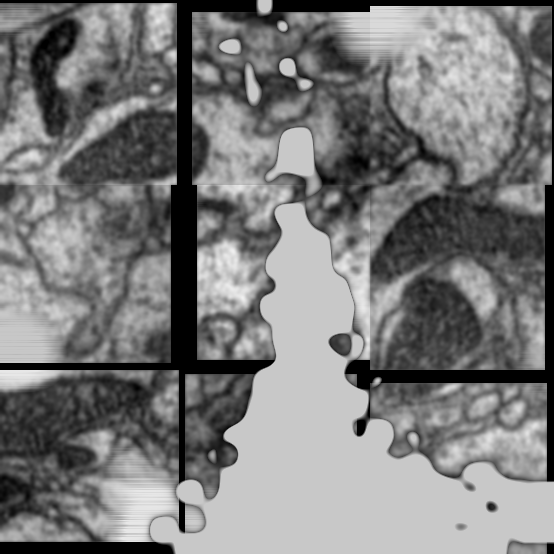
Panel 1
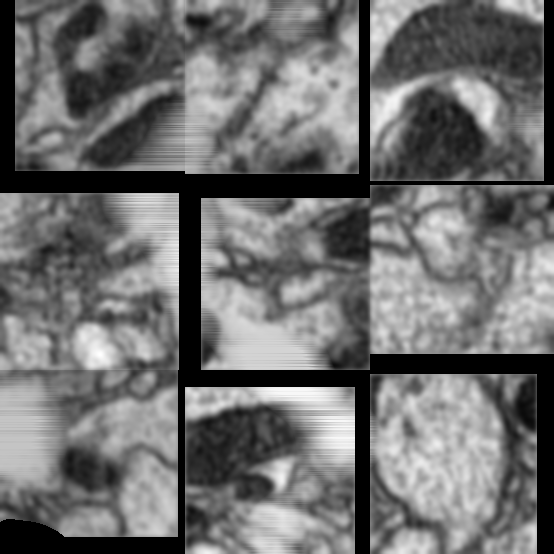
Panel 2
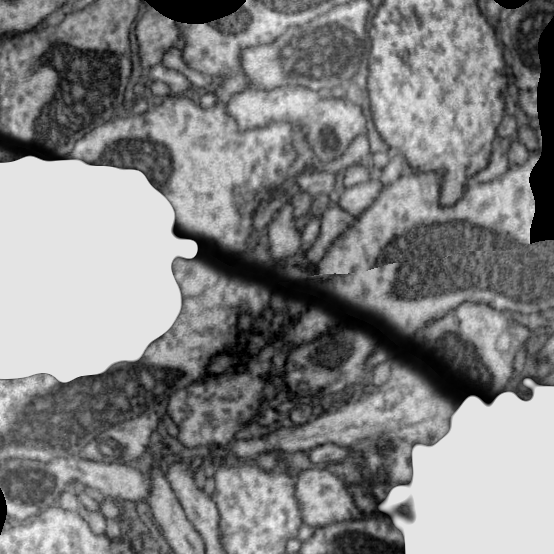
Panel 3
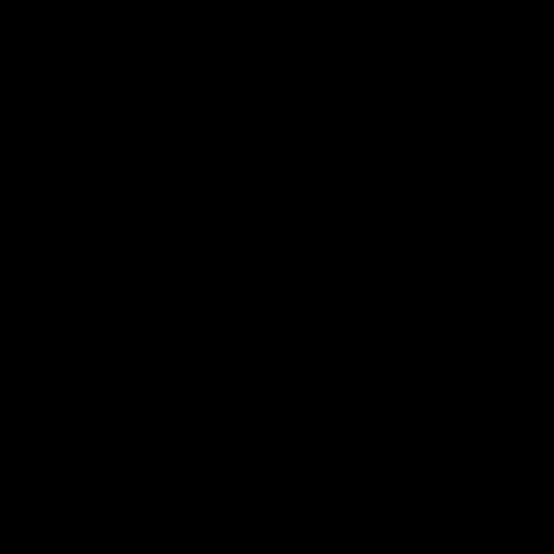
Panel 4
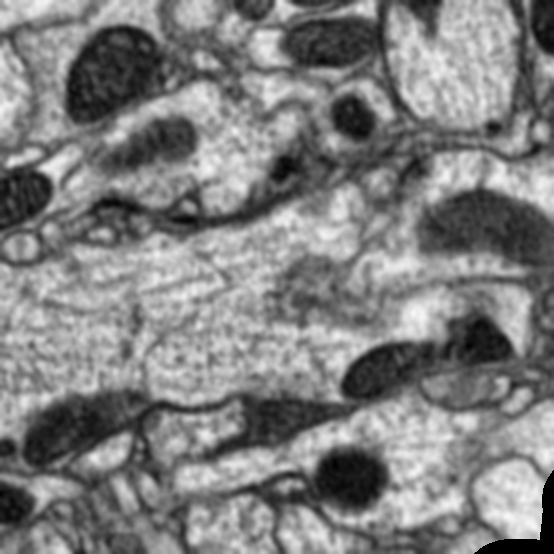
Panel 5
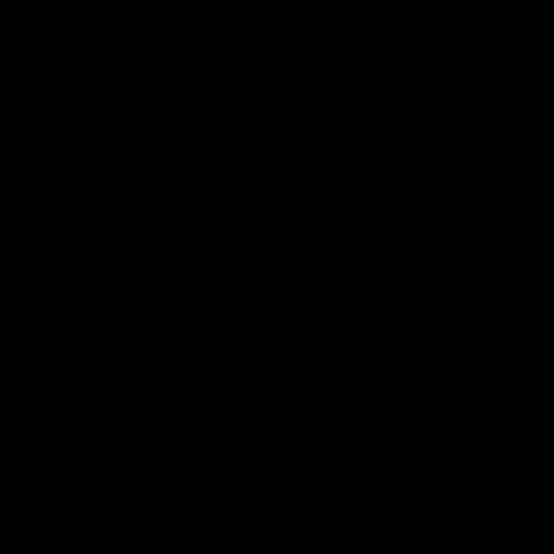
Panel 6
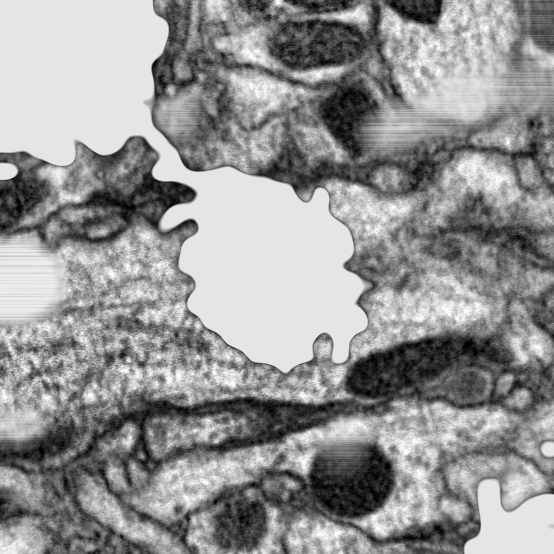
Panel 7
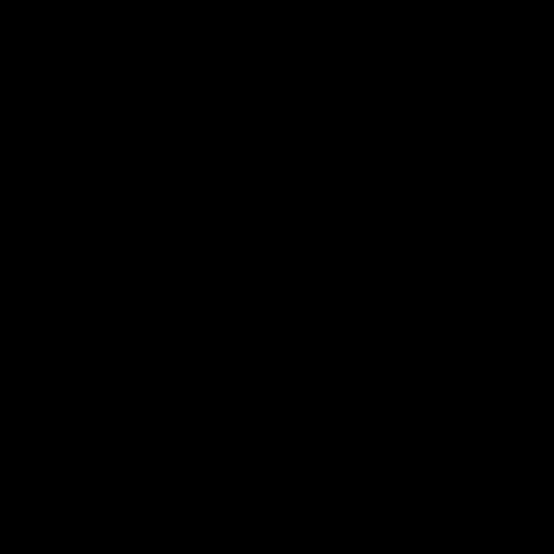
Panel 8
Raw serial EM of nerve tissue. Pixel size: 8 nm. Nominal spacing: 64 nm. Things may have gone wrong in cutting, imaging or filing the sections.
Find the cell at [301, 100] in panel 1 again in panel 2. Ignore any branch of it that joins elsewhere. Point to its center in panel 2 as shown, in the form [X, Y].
[307, 283]

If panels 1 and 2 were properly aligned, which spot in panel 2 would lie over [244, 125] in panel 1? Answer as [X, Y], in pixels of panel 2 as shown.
[254, 311]

